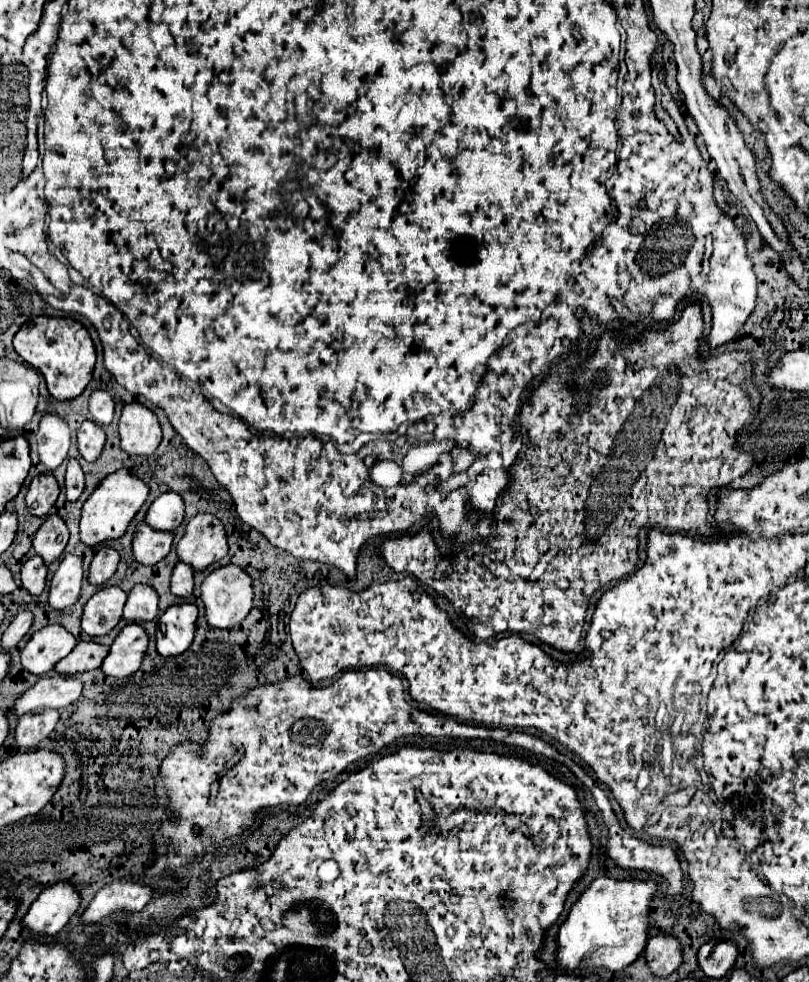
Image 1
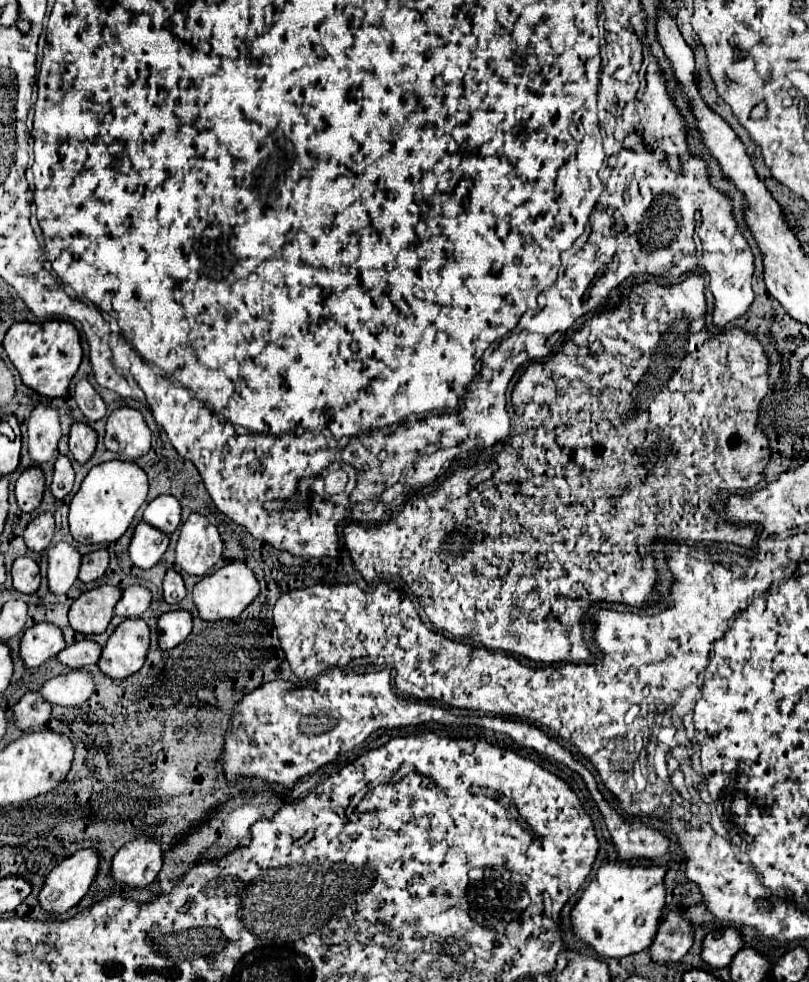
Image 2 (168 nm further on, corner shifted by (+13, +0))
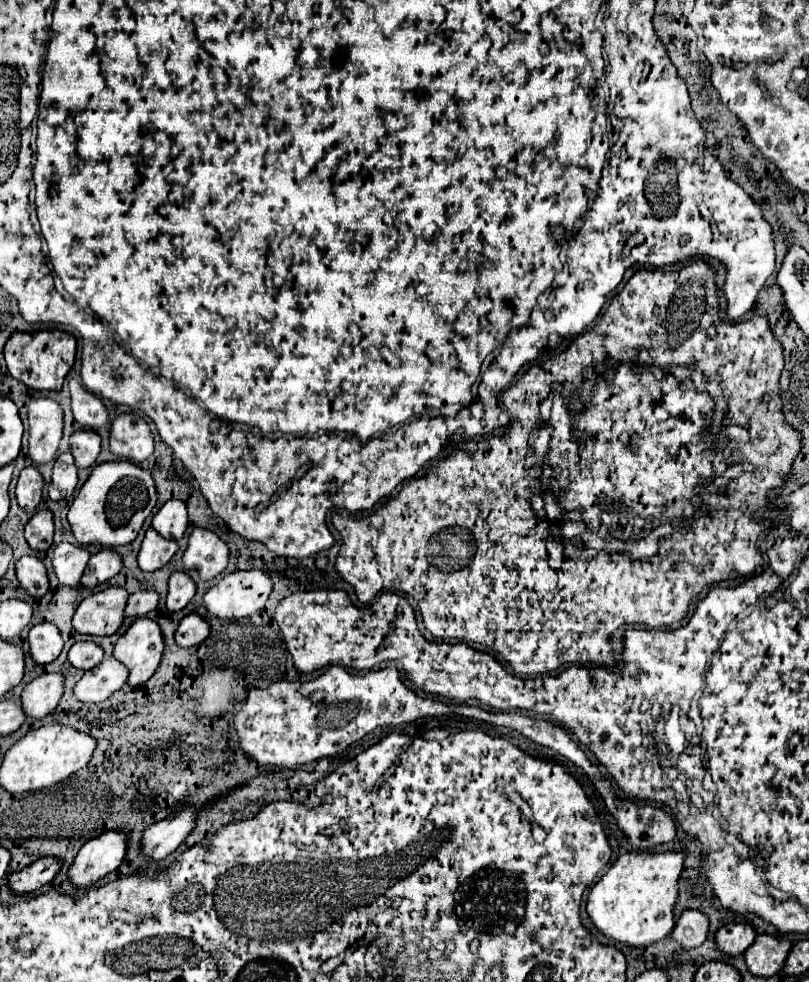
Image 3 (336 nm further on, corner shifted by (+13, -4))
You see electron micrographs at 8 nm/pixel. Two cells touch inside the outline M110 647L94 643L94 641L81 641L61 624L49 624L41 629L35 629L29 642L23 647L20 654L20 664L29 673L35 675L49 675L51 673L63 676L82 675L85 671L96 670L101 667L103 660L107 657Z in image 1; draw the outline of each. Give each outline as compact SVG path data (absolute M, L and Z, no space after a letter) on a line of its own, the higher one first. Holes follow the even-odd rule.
M49 624L35 629L20 654L20 664L29 673L49 675L55 664L67 657L77 645L78 639L61 624Z
M79 640L73 651L58 664L55 664L53 673L76 676L82 675L84 671L99 669L109 651L110 647L106 645L94 643L94 641Z

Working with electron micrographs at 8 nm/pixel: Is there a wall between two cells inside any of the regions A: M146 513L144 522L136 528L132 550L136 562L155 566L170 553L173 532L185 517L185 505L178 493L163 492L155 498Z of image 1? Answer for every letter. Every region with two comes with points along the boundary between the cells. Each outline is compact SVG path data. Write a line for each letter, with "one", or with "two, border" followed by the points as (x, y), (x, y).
A: two, border (143, 522), (146, 522), (153, 528), (170, 530), (172, 532)

